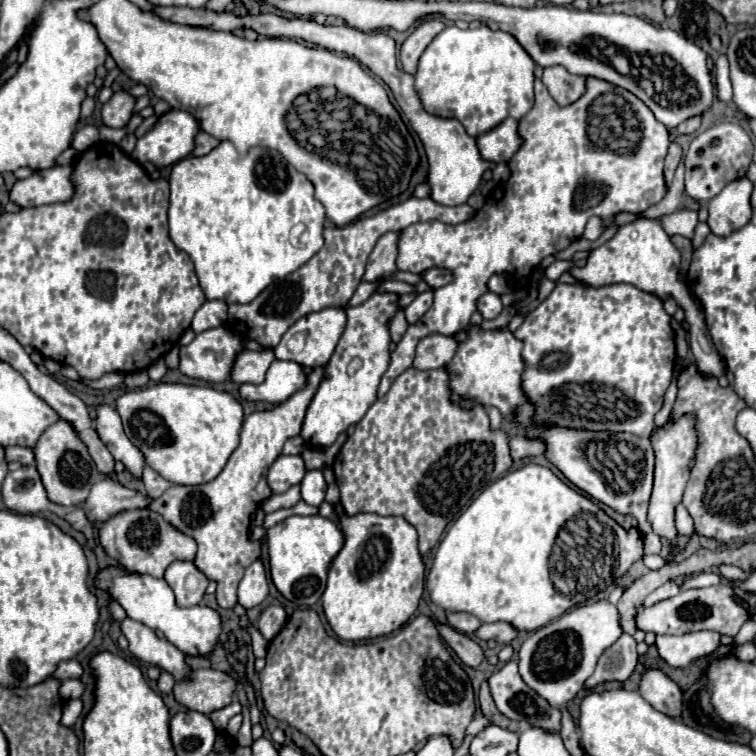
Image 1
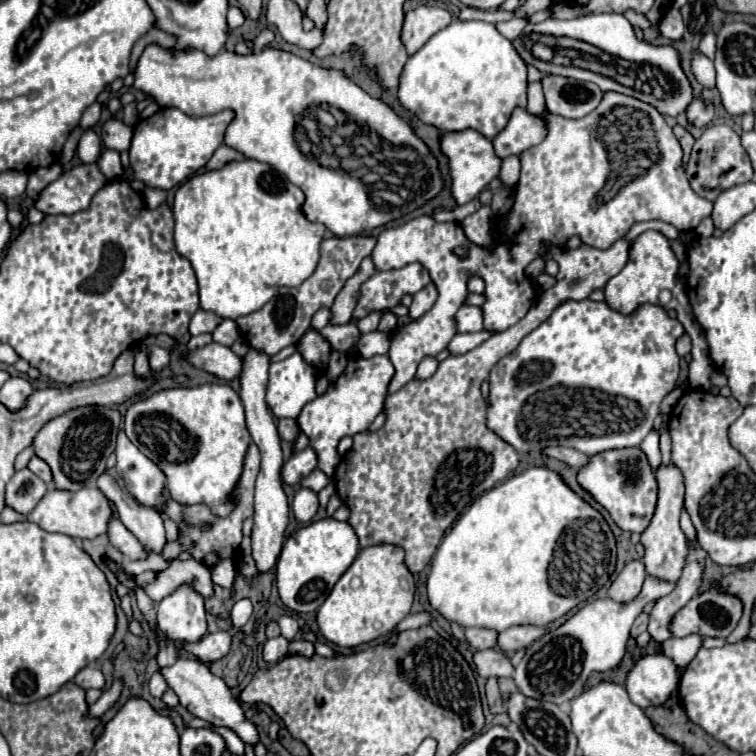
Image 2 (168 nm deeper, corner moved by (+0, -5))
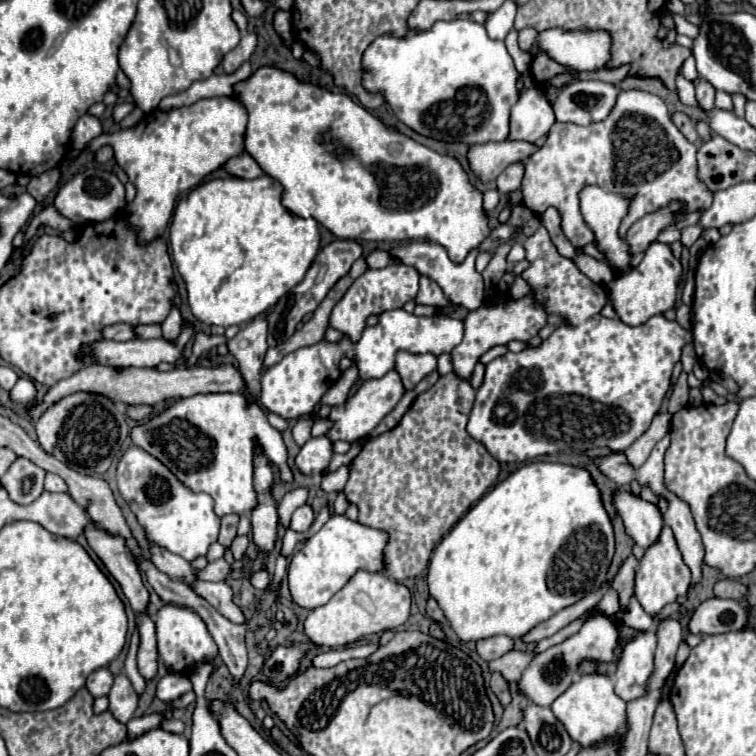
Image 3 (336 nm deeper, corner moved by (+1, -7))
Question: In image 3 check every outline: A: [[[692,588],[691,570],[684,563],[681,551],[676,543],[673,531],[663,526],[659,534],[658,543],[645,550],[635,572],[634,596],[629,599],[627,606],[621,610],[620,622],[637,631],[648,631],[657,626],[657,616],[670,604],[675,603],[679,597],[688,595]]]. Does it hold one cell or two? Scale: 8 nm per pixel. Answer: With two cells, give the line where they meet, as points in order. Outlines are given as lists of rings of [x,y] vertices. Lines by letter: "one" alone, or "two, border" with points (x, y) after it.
A: two, border (634, 595), (640, 606), (656, 618)

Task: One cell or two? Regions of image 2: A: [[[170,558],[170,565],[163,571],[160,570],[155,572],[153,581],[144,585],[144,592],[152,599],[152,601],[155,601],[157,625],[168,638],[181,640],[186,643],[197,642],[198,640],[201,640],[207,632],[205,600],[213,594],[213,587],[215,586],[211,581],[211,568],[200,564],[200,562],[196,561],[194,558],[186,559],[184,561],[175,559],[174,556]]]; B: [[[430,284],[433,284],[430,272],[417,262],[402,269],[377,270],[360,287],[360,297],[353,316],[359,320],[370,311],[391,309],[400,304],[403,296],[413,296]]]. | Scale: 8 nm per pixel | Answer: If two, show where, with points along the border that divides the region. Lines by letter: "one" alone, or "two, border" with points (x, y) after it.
A: two, border (205, 599), (190, 584), (182, 582), (156, 605)
B: one

